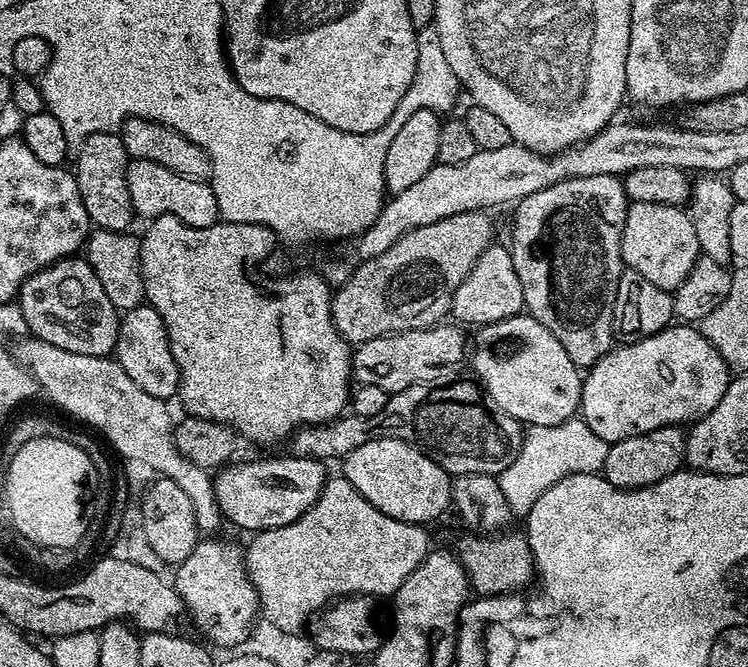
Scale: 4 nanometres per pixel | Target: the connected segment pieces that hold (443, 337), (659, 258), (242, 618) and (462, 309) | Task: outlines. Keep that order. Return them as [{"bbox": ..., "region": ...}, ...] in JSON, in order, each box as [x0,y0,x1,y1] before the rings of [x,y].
[{"bbox":[352,324,466,394],"region":[[[439,324],[439,325],[432,325],[429,328],[419,328],[418,330],[414,331],[404,331],[404,332],[398,332],[394,335],[384,335],[384,336],[379,336],[376,339],[372,339],[370,342],[366,342],[365,344],[359,345],[353,351],[352,353],[352,374],[353,377],[357,381],[359,381],[360,384],[370,384],[374,386],[379,386],[386,390],[389,394],[394,393],[394,392],[401,392],[404,389],[408,389],[409,386],[414,385],[414,384],[432,384],[432,383],[437,383],[440,381],[443,381],[448,375],[448,366],[456,363],[464,354],[466,354],[466,348],[464,352],[464,336],[462,334],[463,329],[461,327],[458,327],[457,325],[454,324],[449,324],[450,326],[446,326],[447,324]]]},{"bbox":[620,203,702,292],"region":[[[629,203],[620,245],[625,265],[667,292],[686,282],[686,274],[690,274],[694,262],[702,254],[692,217],[683,207],[674,204]]]},{"bbox":[174,538,258,650],"region":[[[220,538],[201,539],[194,546],[190,558],[175,565],[174,587],[182,598],[187,619],[196,623],[197,630],[205,636],[203,639],[209,645],[236,650],[239,644],[249,643],[258,620],[258,601],[248,571],[244,568],[244,552],[216,539]]]},{"bbox":[451,242,525,326],"region":[[[499,242],[488,245],[487,250],[474,262],[470,274],[462,278],[458,290],[454,290],[451,319],[457,325],[483,326],[502,322],[511,316],[519,316],[525,311],[522,298],[522,282],[518,282],[518,274],[514,271],[514,258],[507,247]]]}]

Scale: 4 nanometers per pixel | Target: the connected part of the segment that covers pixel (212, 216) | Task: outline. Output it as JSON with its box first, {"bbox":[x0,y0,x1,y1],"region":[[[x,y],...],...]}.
{"bbox":[126,160,220,228],"region":[[[132,160],[126,170],[126,186],[130,190],[133,213],[137,217],[145,216],[145,221],[157,220],[159,216],[176,216],[190,226],[205,228],[214,226],[220,220],[218,198],[214,198],[211,183],[174,174],[174,170],[158,166],[158,162]]]}

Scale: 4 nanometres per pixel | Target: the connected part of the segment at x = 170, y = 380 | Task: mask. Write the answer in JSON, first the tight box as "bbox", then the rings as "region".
{"bbox":[114,302,180,402],"region":[[[145,302],[123,313],[120,317],[118,342],[114,359],[130,374],[130,382],[146,390],[154,398],[168,402],[179,393],[180,371],[178,362],[174,362],[174,354],[170,350],[170,338],[158,310]]]}

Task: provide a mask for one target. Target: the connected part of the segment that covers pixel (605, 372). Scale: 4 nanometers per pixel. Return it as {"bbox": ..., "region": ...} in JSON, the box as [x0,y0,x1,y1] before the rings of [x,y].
{"bbox":[579,322,730,444],"region":[[[680,322],[663,328],[661,332],[650,334],[632,344],[621,343],[613,346],[593,368],[587,369],[583,377],[584,385],[580,395],[579,415],[607,444],[616,444],[622,438],[634,438],[634,434],[646,434],[650,430],[665,428],[671,424],[688,426],[702,419],[726,394],[730,379],[728,363],[706,342],[699,327]]]}

